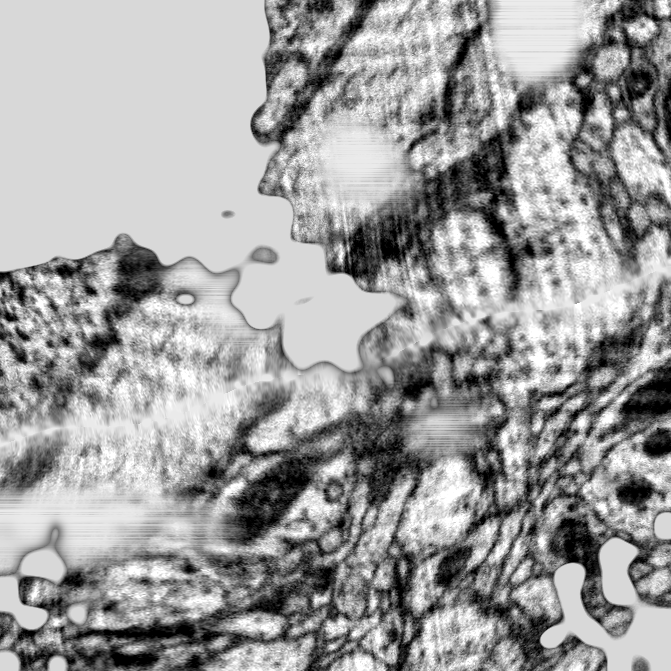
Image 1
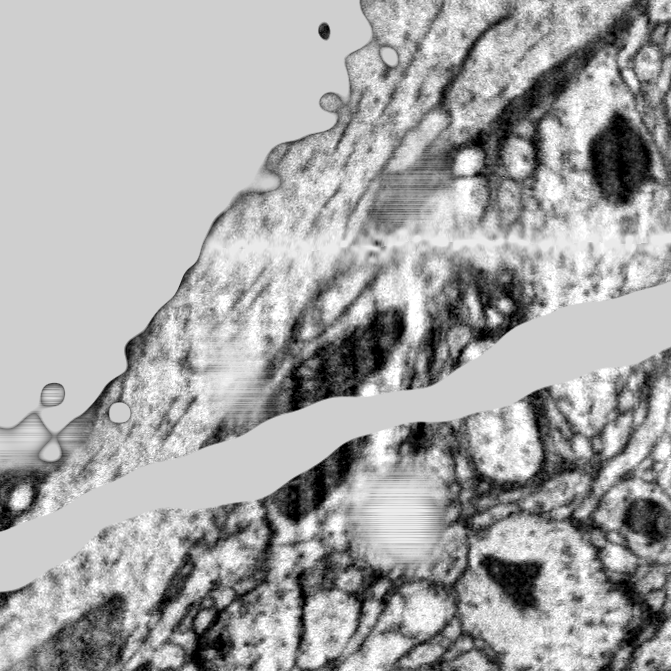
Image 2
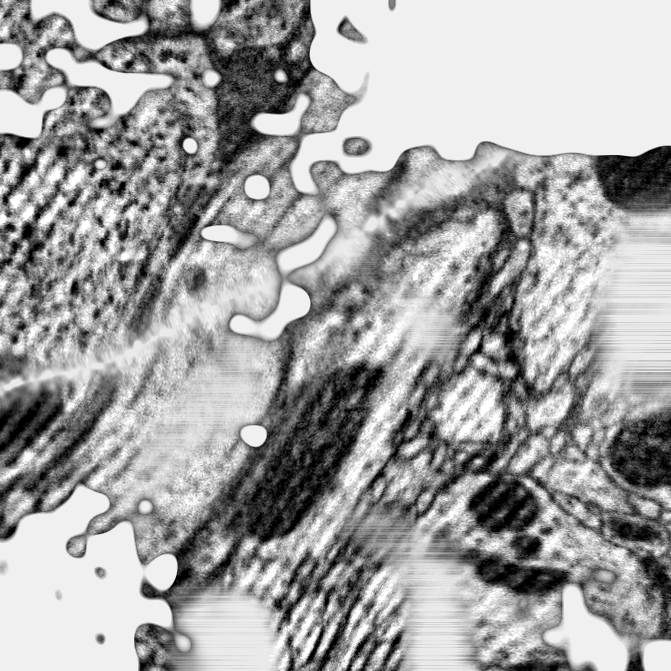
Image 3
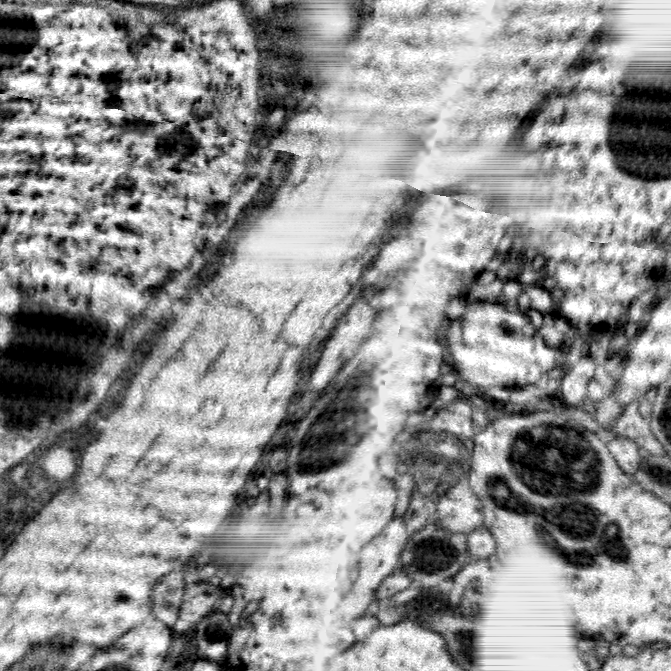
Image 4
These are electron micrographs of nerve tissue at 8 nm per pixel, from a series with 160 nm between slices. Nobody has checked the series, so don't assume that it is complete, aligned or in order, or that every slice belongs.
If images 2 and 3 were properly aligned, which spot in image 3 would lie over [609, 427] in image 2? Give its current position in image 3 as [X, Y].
[569, 392]

